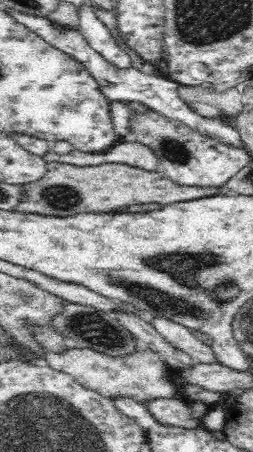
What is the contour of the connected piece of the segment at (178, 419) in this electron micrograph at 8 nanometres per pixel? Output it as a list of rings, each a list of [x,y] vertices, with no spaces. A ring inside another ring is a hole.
[[[161,397],[161,399],[149,399],[144,402],[149,413],[153,414],[158,422],[166,426],[177,425],[183,429],[195,429],[202,426],[202,420],[191,416],[188,402],[174,397]]]

